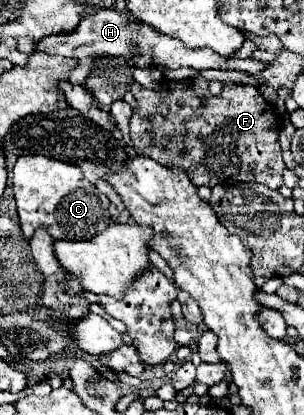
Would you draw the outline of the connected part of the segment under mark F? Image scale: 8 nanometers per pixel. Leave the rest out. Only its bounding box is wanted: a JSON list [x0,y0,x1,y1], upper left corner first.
[130,76,282,190]

